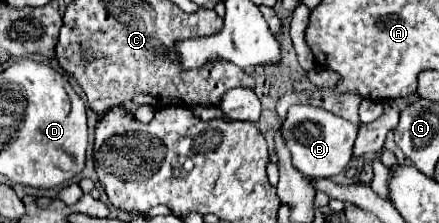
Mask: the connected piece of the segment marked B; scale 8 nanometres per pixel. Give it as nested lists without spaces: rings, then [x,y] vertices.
[[[293,105],[287,111],[287,117],[281,125],[281,135],[285,139],[287,149],[291,151],[293,165],[305,177],[325,177],[325,179],[339,175],[349,165],[357,131],[359,125],[349,123],[339,115],[333,115],[325,109],[311,105]]]

